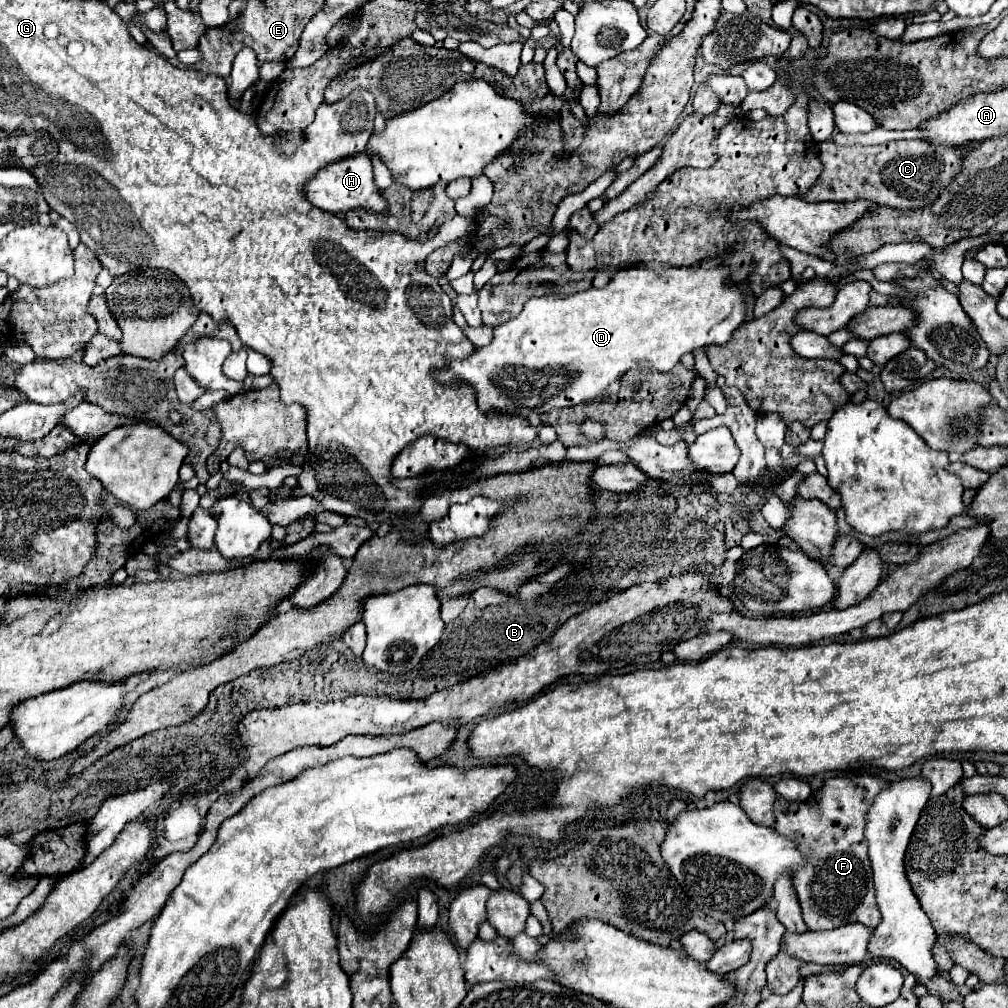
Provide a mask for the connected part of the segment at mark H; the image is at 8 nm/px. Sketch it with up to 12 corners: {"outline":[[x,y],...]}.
{"outline":[[365,153],[321,169],[307,199],[329,213],[387,211]]}

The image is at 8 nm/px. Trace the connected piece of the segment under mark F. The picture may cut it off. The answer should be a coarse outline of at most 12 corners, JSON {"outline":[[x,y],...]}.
{"outline":[[877,775],[777,799],[775,829],[807,865],[793,877],[811,931],[881,913],[863,839]]}

